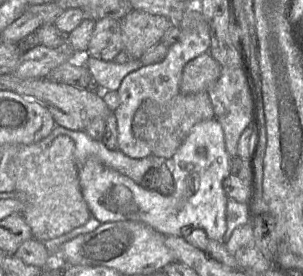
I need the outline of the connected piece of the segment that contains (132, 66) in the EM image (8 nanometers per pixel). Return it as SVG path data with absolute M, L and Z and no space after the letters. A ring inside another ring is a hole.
M91 56L86 59L86 67L94 80L94 89L104 91L117 91L123 79L142 66L139 59L133 58L125 64L117 63L115 60L103 61Z

